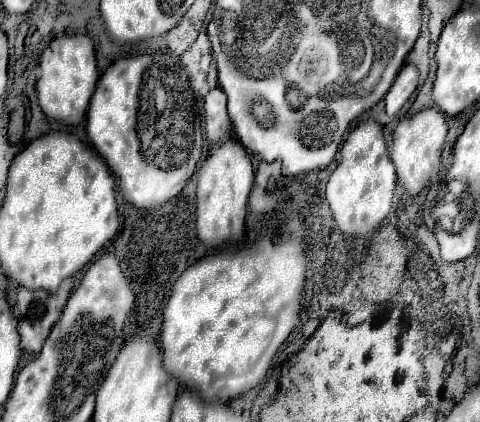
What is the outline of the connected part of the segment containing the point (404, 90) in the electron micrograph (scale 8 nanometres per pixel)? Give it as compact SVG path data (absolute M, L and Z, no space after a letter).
M405 64L397 74L391 90L385 96L389 116L395 116L401 110L401 106L411 98L411 94L417 90L417 82L419 82L417 68L411 64Z

